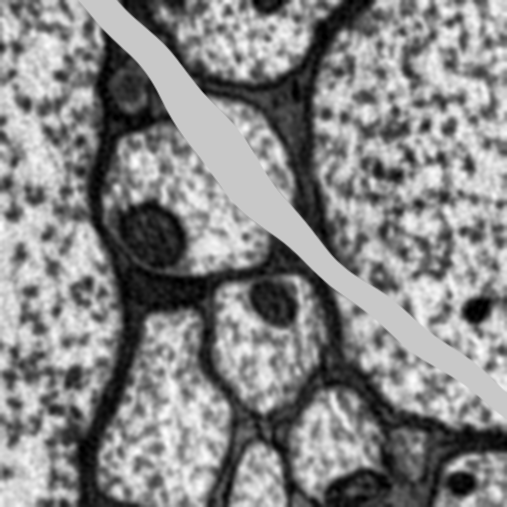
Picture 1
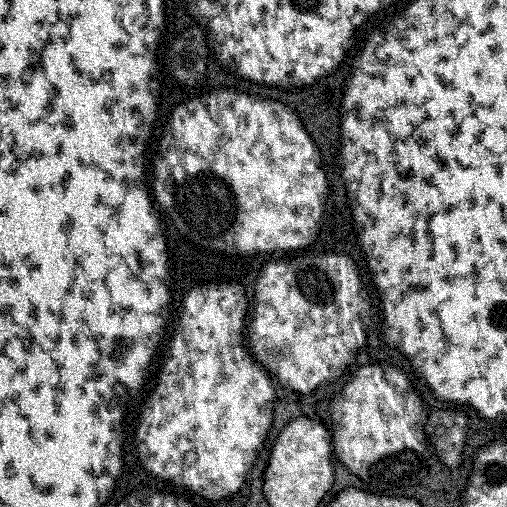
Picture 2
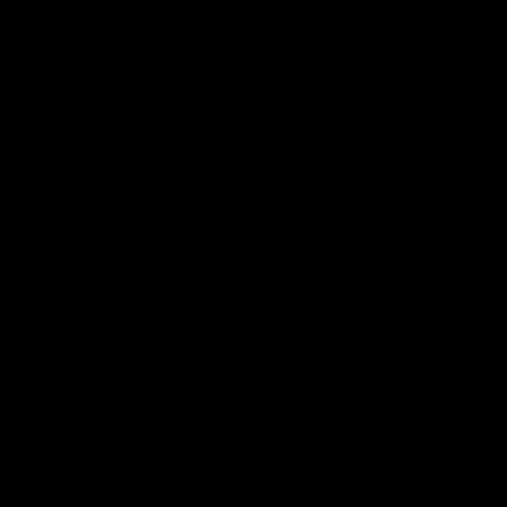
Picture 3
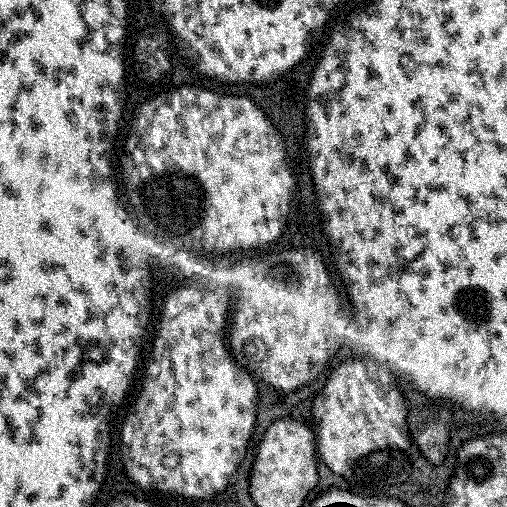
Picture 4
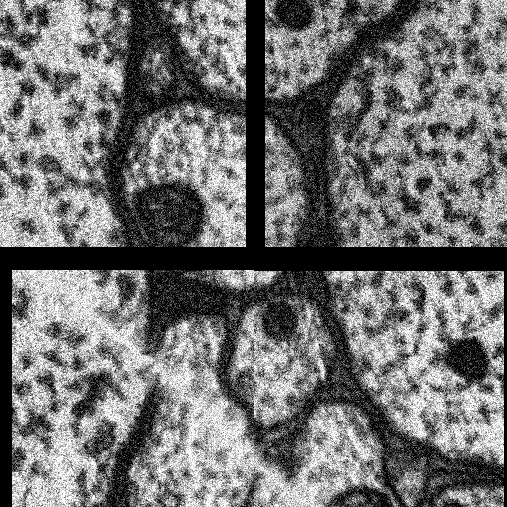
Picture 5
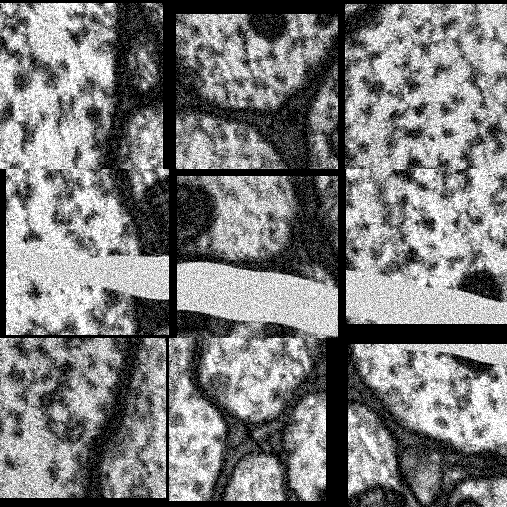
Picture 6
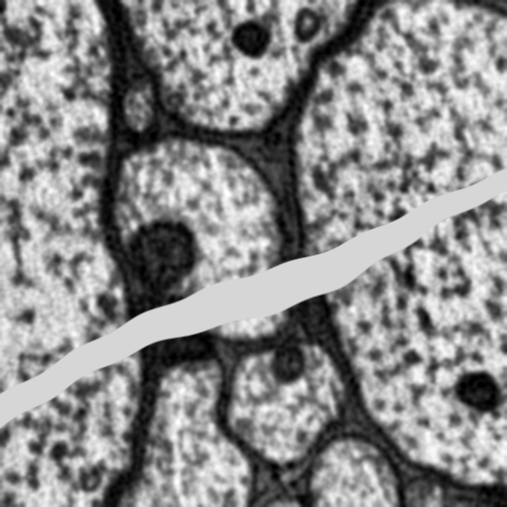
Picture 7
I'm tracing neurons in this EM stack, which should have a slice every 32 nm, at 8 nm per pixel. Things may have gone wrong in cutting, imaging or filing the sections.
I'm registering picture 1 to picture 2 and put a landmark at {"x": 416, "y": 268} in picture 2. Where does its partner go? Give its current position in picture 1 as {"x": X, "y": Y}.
{"x": 386, "y": 268}

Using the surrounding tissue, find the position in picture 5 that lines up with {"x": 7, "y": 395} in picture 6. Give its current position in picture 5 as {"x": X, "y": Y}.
{"x": 37, "y": 402}

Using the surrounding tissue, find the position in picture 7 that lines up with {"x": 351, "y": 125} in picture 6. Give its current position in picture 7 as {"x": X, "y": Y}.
{"x": 338, "y": 168}

